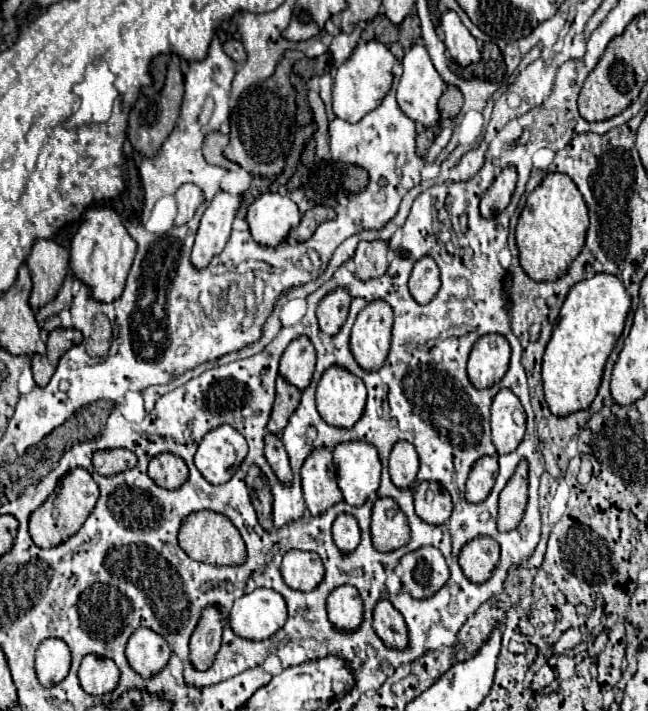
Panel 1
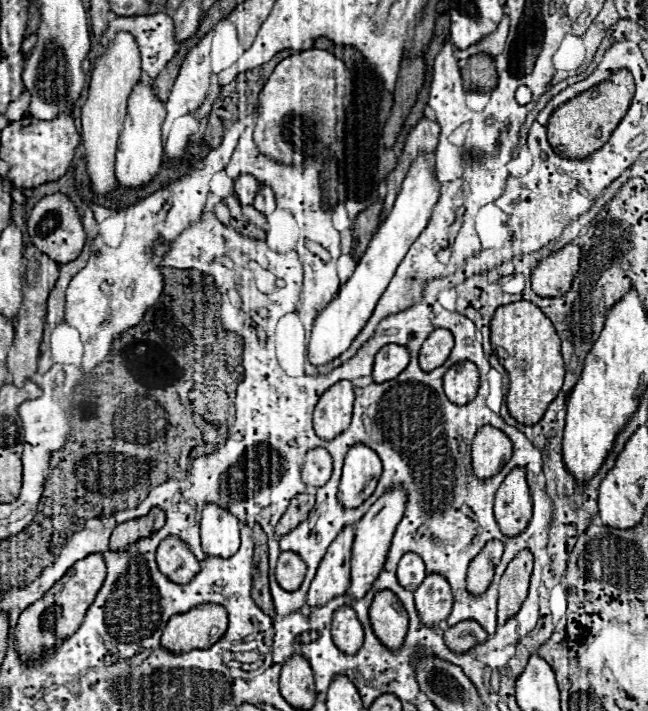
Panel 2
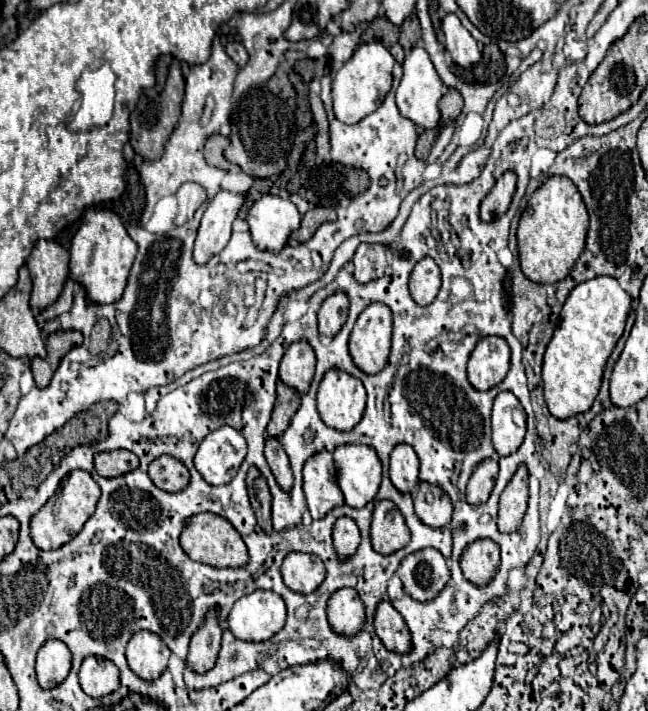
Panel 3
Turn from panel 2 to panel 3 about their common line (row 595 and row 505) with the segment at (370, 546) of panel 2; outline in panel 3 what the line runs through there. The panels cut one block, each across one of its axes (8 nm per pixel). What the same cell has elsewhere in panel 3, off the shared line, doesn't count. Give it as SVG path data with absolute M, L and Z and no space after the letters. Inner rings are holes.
M340 446L334 450L334 464L338 470L338 486L352 508L364 508L374 500L380 480L382 464L376 450L370 446Z

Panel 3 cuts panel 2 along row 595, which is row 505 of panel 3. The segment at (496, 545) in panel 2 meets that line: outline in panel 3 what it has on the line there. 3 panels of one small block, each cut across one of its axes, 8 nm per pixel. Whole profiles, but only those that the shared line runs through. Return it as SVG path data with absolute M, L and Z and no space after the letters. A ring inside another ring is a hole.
M494 458L484 460L472 474L468 488L466 488L466 502L472 506L480 506L490 498L498 476L498 462Z

